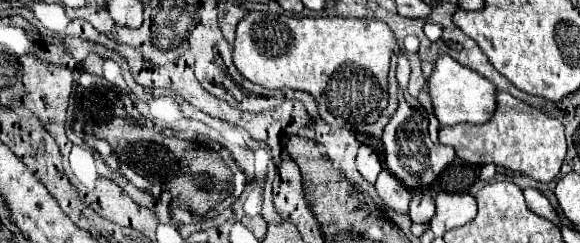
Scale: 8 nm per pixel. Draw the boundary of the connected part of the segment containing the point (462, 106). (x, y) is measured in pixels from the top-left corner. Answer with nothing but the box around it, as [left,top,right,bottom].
[428,55,496,125]

